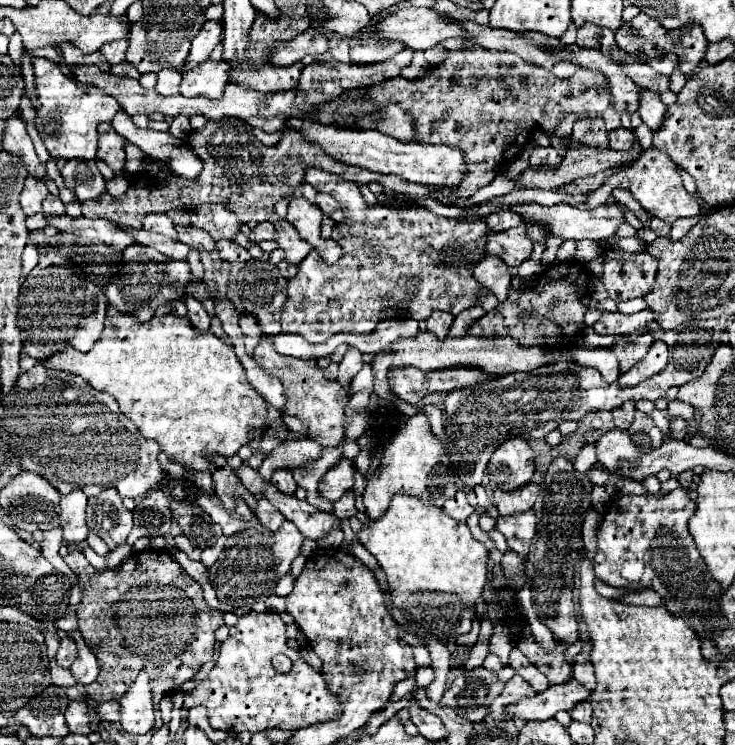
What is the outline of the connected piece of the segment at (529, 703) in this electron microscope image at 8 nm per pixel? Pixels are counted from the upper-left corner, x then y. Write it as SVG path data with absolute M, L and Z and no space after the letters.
M573 679L571 683L551 685L533 697L525 697L517 705L509 705L507 715L521 715L527 721L545 721L555 717L557 711L571 711L577 703L587 701L589 695L591 691Z

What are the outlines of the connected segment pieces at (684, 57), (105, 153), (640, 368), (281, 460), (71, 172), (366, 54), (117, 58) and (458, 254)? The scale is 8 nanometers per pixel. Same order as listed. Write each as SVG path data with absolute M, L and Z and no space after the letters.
M639 13L639 15L633 17L631 21L623 23L621 29L615 31L615 41L617 41L617 45L619 45L625 53L629 53L629 55L645 53L647 57L657 59L657 57L663 57L663 55L667 55L667 53L673 53L673 55L677 55L677 59L679 59L679 71L681 71L683 75L691 75L691 73L695 71L695 67L703 61L705 49L707 49L707 39L705 39L701 27L689 25L689 27L679 29L679 31L667 31L667 29L661 27L655 19L647 17L645 13Z
M101 123L98 128L98 145L97 145L97 159L103 159L113 173L123 171L125 165L125 151L123 151L123 137L117 135L111 124Z
M653 341L649 353L641 359L641 365L635 365L627 373L623 373L619 377L619 385L633 387L633 385L661 373L667 365L667 353L669 353L669 347L667 347L665 341Z
M299 439L299 441L283 441L279 447L275 447L259 467L259 473L264 481L270 482L273 471L277 469L293 469L301 467L305 463L315 461L321 455L323 447L309 441L309 439Z
M71 159L61 169L65 187L71 189L79 203L87 199L99 199L105 193L105 179L99 175L95 161L77 161Z
M367 41L361 45L353 45L349 57L353 65L369 65L369 63L385 61L403 49L405 47L397 41Z
M123 37L121 41L111 41L111 43L103 45L99 51L103 53L103 57L105 57L111 65L115 65L115 63L121 63L121 61L125 59L127 47L129 47L129 37Z
M307 169L307 183L311 183L317 191L329 193L343 207L345 227L335 227L333 239L339 243L343 255L349 255L349 263L353 267L365 271L347 271L341 269L339 261L329 265L317 254L309 254L298 266L297 277L289 279L287 285L287 301L281 313L281 333L297 333L305 337L309 343L325 343L335 333L371 333L379 321L383 319L415 319L423 321L433 311L451 311L459 315L463 309L477 305L477 297L481 293L481 285L473 277L473 265L481 261L487 241L487 225L483 219L449 219L433 215L425 209L393 209L381 203L369 205L359 193L355 183L347 183L341 177L319 169Z

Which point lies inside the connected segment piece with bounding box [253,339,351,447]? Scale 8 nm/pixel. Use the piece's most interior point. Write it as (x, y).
(319, 404)

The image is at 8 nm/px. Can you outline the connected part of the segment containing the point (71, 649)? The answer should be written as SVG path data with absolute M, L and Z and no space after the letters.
M63 637L61 639L61 647L59 647L59 653L57 653L57 663L61 667L71 667L71 663L77 659L77 645L73 639L69 637Z

